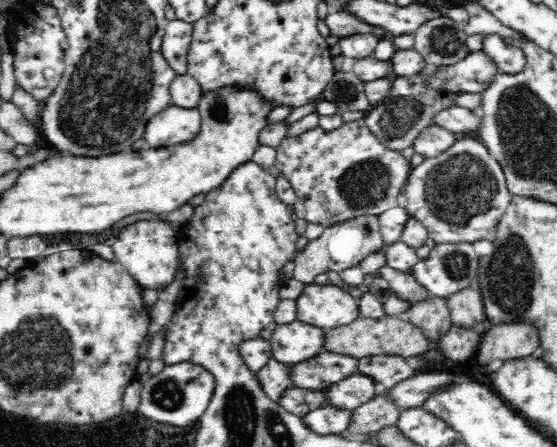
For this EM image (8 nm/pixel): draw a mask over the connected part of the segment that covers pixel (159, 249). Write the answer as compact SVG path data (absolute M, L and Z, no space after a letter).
M167 219L137 221L117 234L117 240L112 244L114 257L139 285L158 290L172 283L177 271L177 236Z

